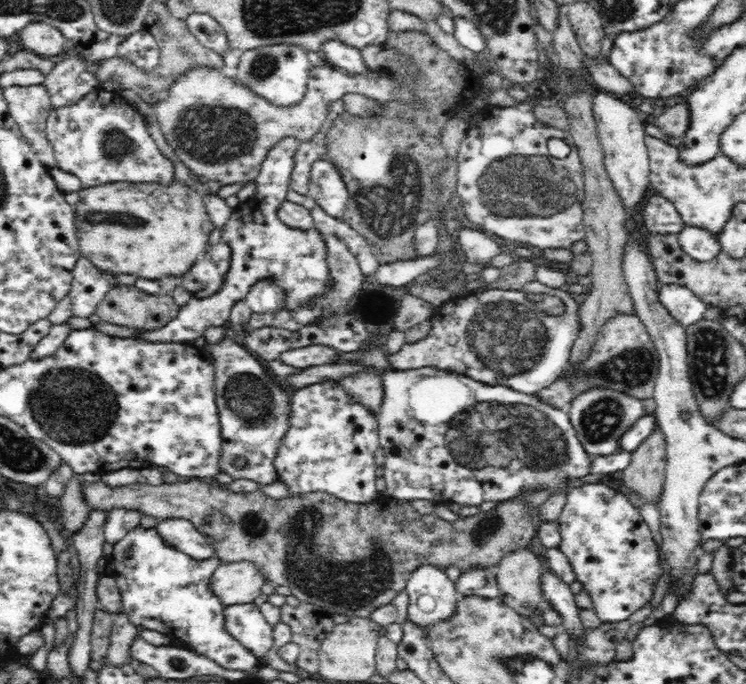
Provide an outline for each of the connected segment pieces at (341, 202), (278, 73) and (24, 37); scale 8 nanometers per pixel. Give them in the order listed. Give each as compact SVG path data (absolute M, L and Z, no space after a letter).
M326 158L314 160L311 164L308 195L334 218L343 216L350 200L340 173Z
M279 43L244 51L239 53L240 68L232 73L252 90L257 91L264 98L270 99L270 102L281 104L298 102L306 92L312 70L308 51L293 43Z
M29 22L17 36L20 36L19 46L44 57L54 56L64 52L66 43L68 42L65 35L58 27L52 26L46 22Z

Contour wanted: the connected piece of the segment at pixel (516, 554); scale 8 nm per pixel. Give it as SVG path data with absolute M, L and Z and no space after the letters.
M528 549L511 551L494 566L499 597L526 617L543 601L539 585L543 565L540 558Z

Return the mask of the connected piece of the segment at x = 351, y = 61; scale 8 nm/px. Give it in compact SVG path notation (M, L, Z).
M340 38L325 41L319 53L325 63L347 73L364 71L366 68L361 51L346 44Z

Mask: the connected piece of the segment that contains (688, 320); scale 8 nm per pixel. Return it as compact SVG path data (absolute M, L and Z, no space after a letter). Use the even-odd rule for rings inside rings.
M663 285L660 287L659 297L673 317L686 326L700 322L705 310L710 307L698 295L682 286Z

